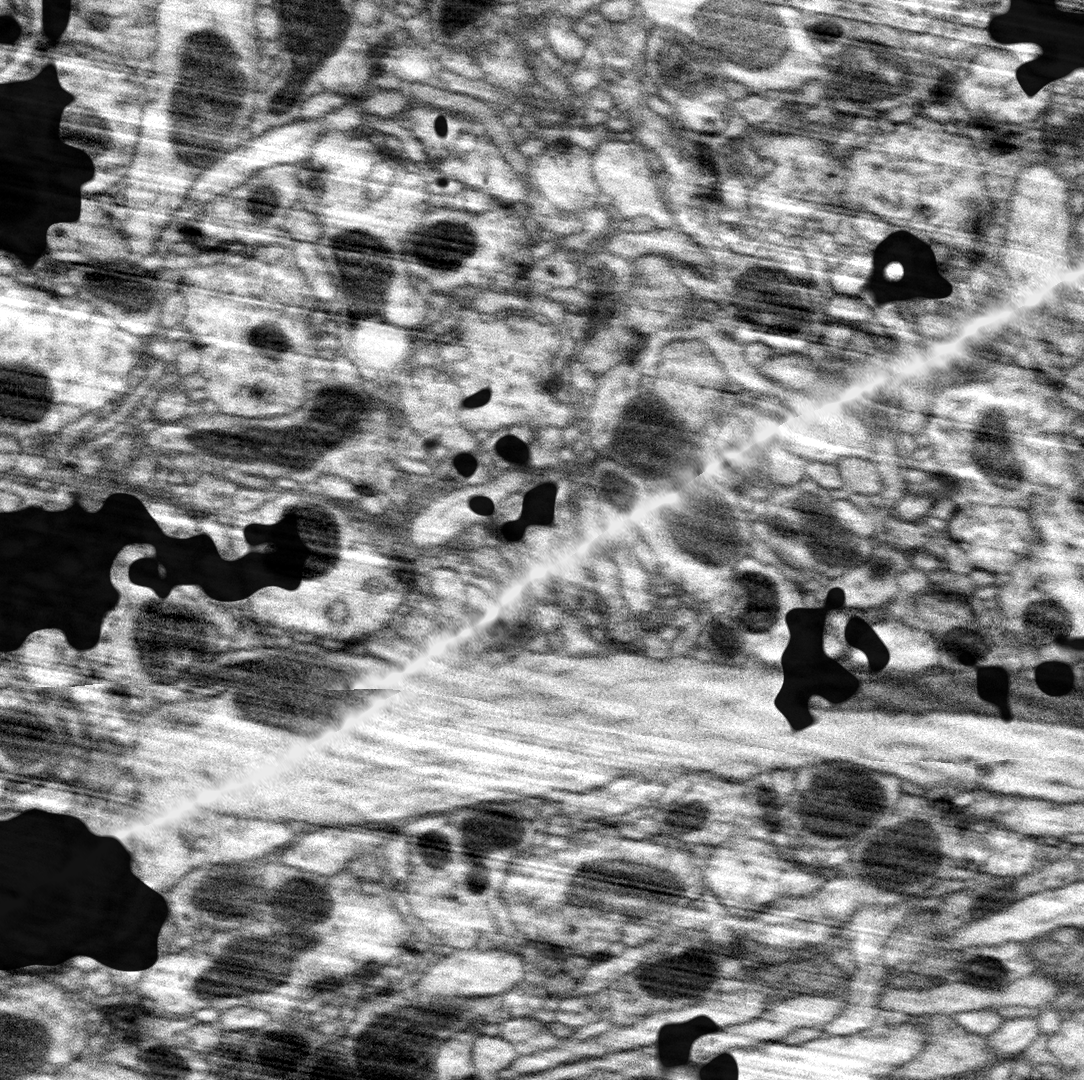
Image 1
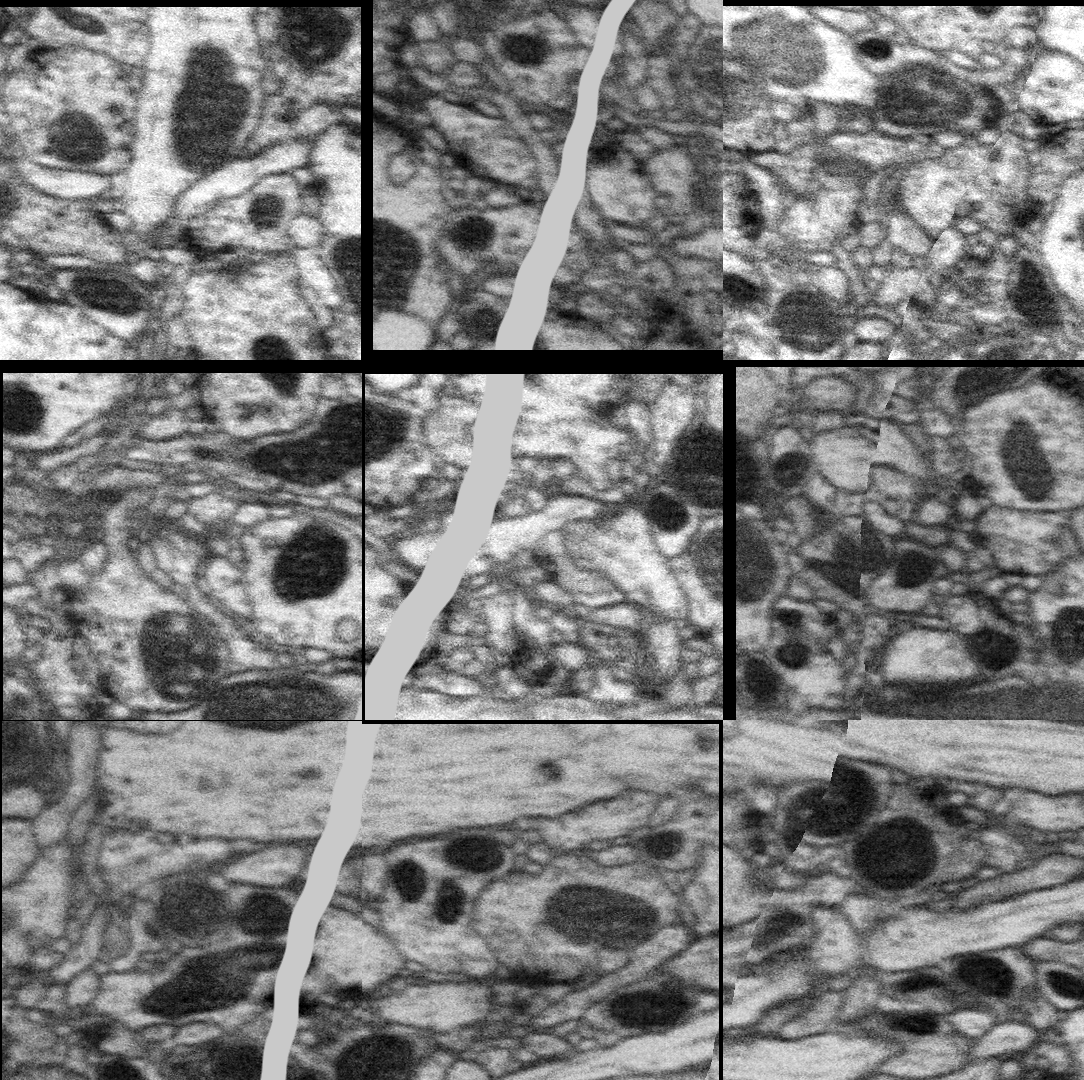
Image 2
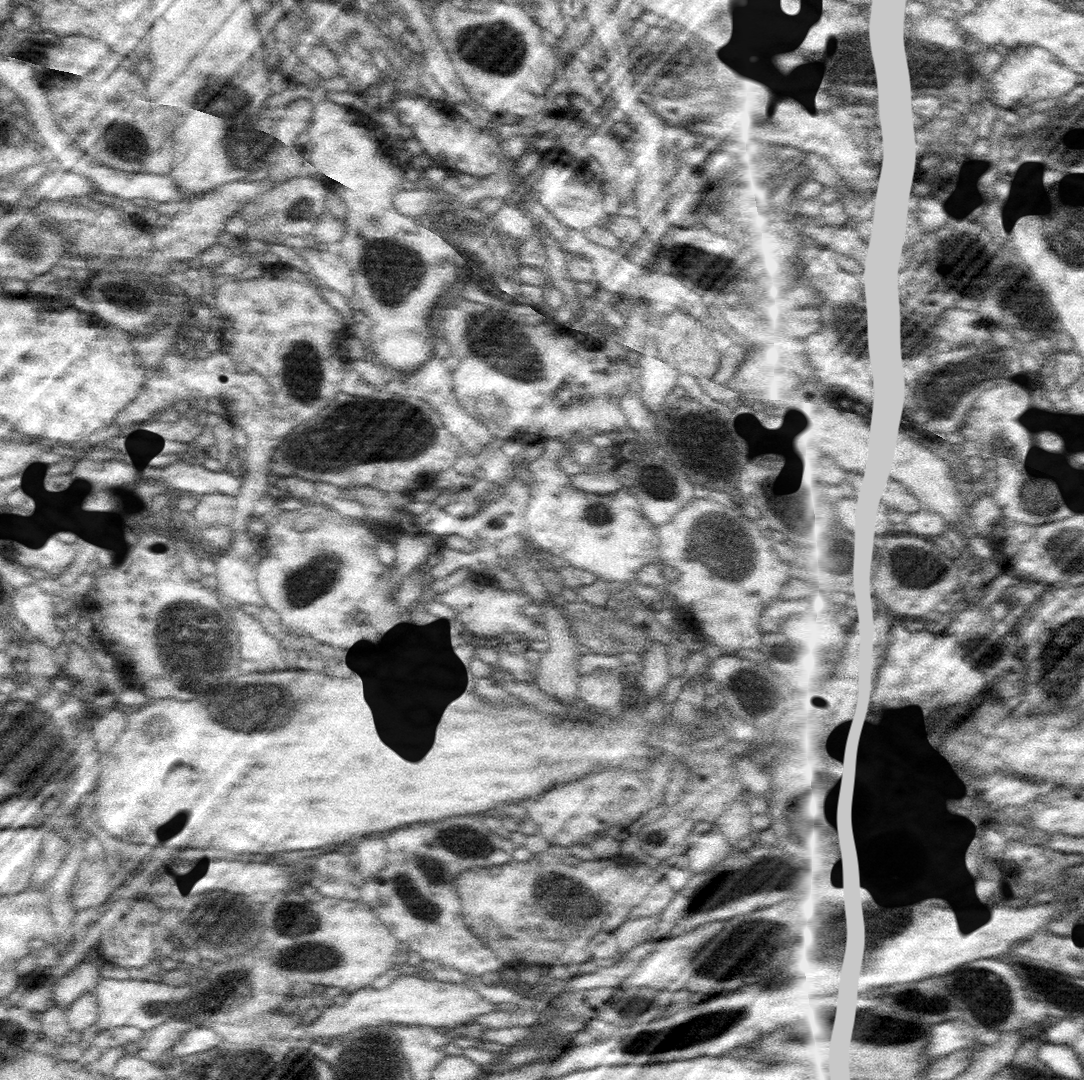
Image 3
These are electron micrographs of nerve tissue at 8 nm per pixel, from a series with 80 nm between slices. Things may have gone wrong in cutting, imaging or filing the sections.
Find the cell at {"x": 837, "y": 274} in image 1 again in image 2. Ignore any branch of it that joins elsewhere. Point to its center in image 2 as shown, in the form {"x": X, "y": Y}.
{"x": 898, "y": 285}

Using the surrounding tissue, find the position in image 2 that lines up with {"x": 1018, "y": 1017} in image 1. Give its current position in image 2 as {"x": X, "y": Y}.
{"x": 1019, "y": 1016}

